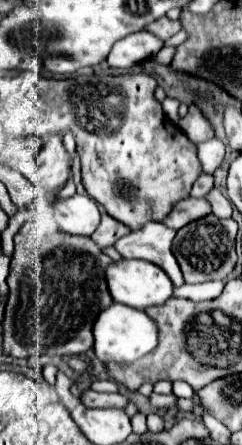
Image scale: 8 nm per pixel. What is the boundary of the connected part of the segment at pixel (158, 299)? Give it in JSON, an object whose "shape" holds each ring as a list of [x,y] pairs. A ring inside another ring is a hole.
{"shape":[[[122,259],[108,267],[108,289],[116,303],[136,309],[164,305],[174,295],[170,277],[158,265],[136,259]]]}

